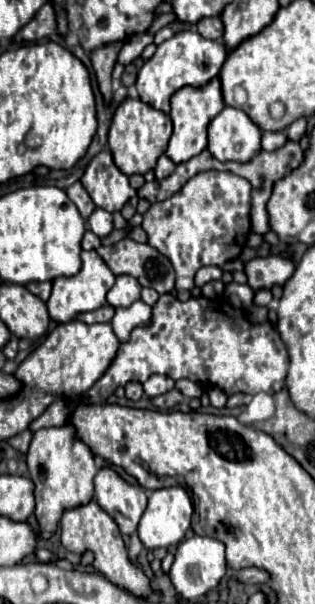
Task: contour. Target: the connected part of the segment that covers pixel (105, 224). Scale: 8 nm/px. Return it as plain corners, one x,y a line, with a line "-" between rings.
95,209
89,217
89,229
99,237
107,237
113,231
113,215
105,209

